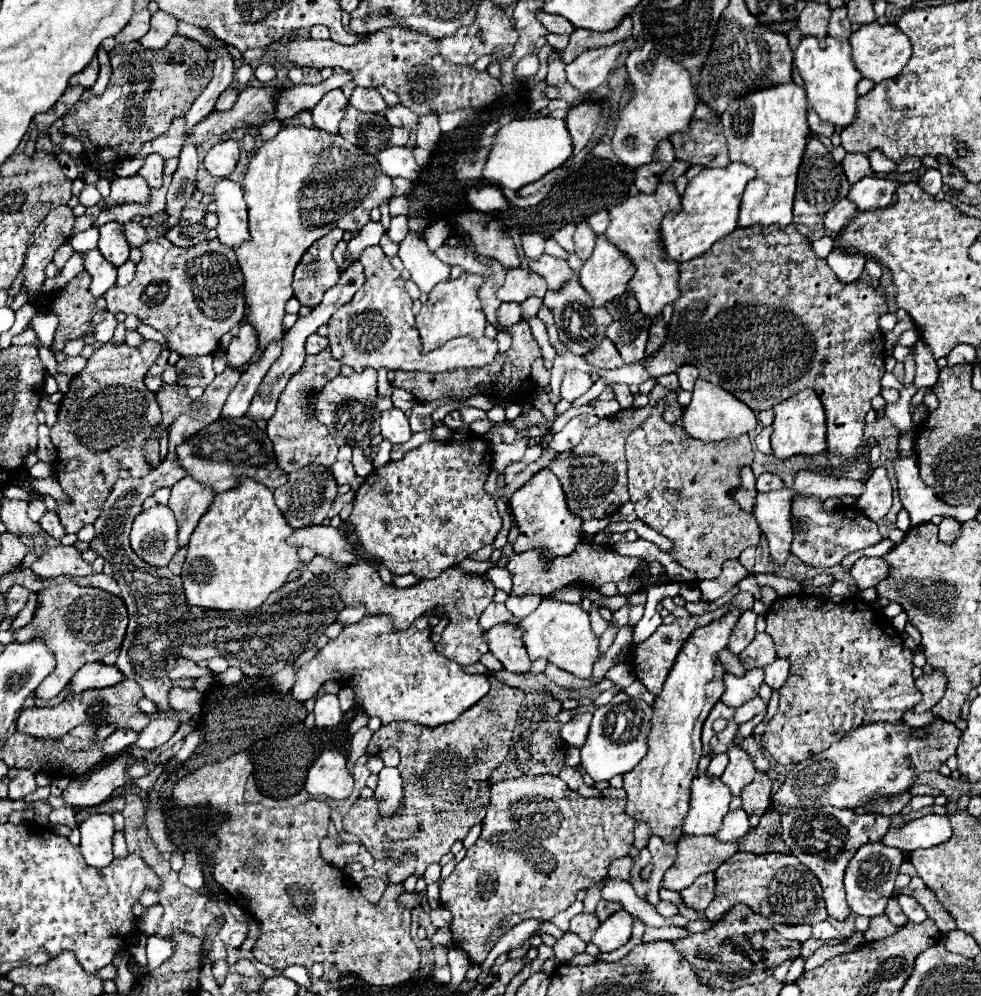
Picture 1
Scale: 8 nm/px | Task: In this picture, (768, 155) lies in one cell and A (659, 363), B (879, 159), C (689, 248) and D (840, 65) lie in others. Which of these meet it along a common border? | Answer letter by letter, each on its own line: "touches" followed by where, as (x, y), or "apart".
A: touches (767, 225)
B: apart
C: touches (745, 186)
D: touches (806, 98)

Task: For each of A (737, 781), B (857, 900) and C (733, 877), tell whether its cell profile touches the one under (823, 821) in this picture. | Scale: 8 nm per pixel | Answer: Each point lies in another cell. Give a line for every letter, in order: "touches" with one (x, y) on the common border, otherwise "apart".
A: apart
B: touches (845, 871)
C: touches (816, 877)

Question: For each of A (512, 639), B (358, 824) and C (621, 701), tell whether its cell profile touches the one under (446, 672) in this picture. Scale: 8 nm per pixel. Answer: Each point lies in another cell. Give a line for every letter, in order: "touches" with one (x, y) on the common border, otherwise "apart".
A: apart
B: touches (445, 723)
C: apart

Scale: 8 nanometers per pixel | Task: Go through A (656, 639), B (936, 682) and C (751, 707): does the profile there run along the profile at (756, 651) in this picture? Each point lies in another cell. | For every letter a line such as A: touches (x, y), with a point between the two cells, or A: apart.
A: apart
B: apart
C: apart

